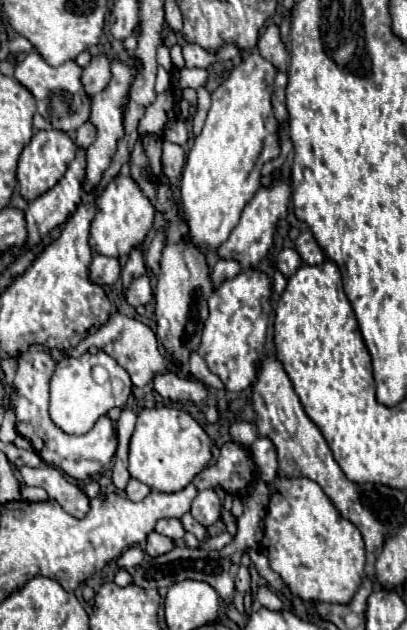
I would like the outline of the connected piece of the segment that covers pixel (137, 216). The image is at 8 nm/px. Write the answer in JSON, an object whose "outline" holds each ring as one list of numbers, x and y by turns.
{"outline":[[117,175,97,197,97,215,91,223,89,243,91,247,95,247,97,253,107,257,129,255,129,251,135,245,145,241,147,233,153,227,153,217,155,217,155,209,149,203,149,199,141,193,141,189,137,189,137,183,133,181,133,177]]}

